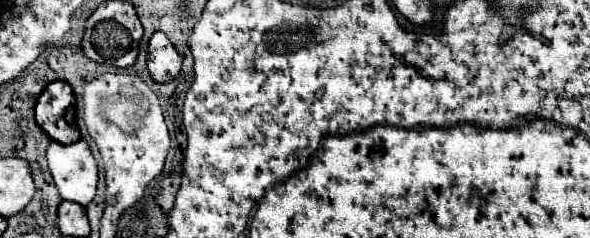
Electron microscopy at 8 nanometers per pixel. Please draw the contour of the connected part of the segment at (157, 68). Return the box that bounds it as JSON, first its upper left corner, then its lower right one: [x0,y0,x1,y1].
[148,32,182,82]

